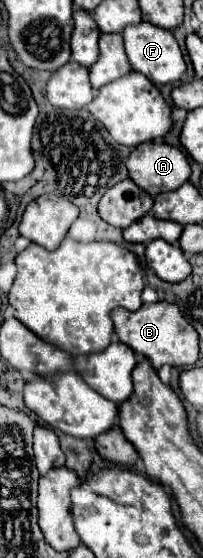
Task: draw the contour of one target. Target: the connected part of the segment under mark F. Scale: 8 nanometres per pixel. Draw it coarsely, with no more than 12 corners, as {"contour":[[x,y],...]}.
{"contour":[[139,22],[123,30],[131,68],[153,84],[187,70],[171,30]]}

